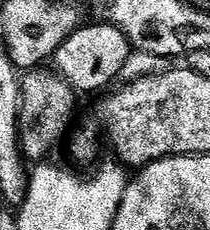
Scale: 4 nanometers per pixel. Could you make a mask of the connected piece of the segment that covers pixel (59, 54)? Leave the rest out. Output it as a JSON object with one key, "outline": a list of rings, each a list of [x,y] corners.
{"outline":[[[110,22],[103,24],[87,24],[75,29],[70,38],[61,42],[61,46],[53,57],[54,71],[64,80],[70,82],[76,93],[99,92],[102,88],[110,89],[115,79],[124,75],[125,69],[132,59],[133,49],[129,38],[117,25]]]}

